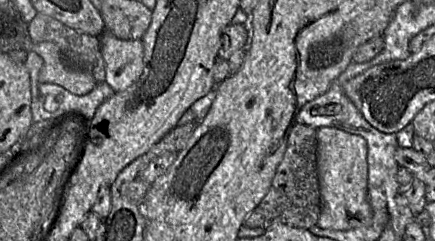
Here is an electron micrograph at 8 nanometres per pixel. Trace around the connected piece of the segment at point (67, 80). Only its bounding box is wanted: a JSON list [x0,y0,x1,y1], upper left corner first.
[24,42,97,95]

